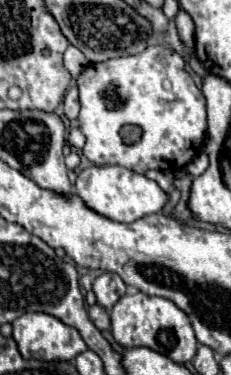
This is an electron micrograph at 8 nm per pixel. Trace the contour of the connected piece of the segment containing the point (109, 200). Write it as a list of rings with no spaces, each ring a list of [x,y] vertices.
[[[90,166],[90,168],[84,168],[76,178],[74,192],[94,212],[100,212],[102,216],[108,216],[110,220],[120,220],[120,222],[126,222],[126,224],[130,224],[130,222],[134,222],[142,216],[160,212],[162,206],[168,200],[166,192],[154,180],[150,180],[142,174],[134,174],[134,172],[130,172],[126,168],[120,168],[120,166]]]

